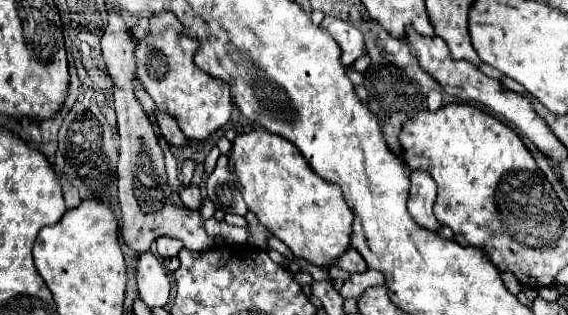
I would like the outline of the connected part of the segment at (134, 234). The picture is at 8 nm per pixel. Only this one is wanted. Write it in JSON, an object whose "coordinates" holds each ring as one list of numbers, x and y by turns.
{"coordinates":[[116,103,116,117,118,117,118,199,122,207,122,235,128,247,144,253,150,249,152,241,160,235,176,237,184,241,186,249,192,251,206,251,214,247,214,241,208,237,204,229,204,217,200,211,180,207,170,199,170,185,166,179,164,167,164,151,160,147,160,137,154,131,154,125,146,111,140,105,126,105]]}

